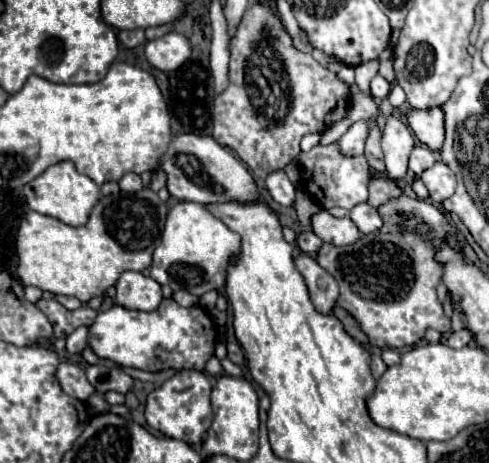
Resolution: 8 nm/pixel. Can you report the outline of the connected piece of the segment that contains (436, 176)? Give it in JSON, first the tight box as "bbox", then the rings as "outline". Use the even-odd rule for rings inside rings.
{"bbox":[421,163,457,203],"outline":[[[435,163],[433,167],[425,169],[421,173],[421,181],[429,191],[429,199],[435,203],[441,203],[451,197],[457,187],[455,173],[445,163]]]}

